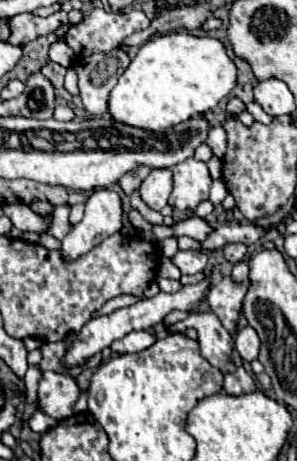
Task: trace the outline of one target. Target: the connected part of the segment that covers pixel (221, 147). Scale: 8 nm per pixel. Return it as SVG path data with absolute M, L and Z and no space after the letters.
M213 127L213 129L209 131L207 145L211 147L213 155L221 159L221 157L225 155L225 149L227 149L227 135L225 135L225 129L223 129L223 127Z

